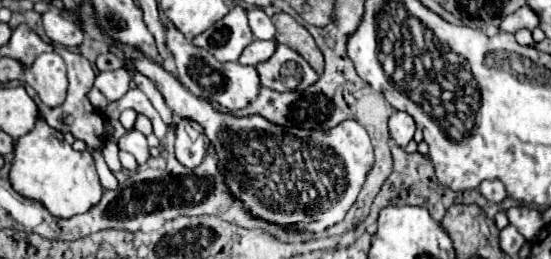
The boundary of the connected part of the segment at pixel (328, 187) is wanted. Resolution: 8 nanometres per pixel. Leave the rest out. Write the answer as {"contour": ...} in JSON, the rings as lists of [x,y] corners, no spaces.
{"contour":[[[120,47],[134,69],[154,81],[170,111],[180,119],[192,119],[204,127],[210,147],[216,149],[218,171],[224,177],[228,193],[244,205],[250,217],[318,235],[340,223],[354,205],[370,169],[374,167],[374,147],[362,125],[352,119],[332,129],[282,127],[262,115],[238,117],[216,111],[210,101],[192,95],[172,73],[150,59],[138,47]]]}

